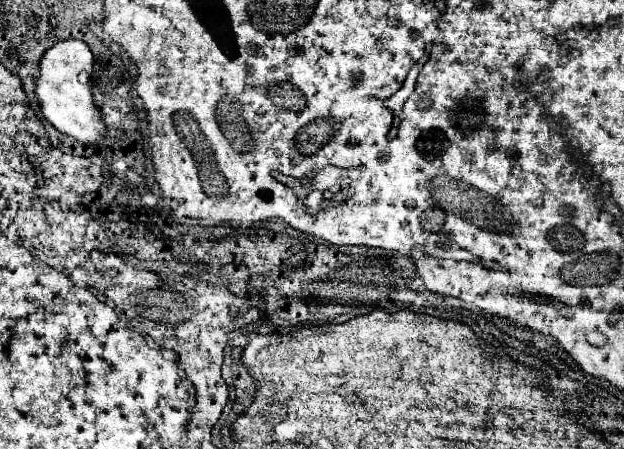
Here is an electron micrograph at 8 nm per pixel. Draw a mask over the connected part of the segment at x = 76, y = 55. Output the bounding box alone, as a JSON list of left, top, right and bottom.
[37,39,107,145]

